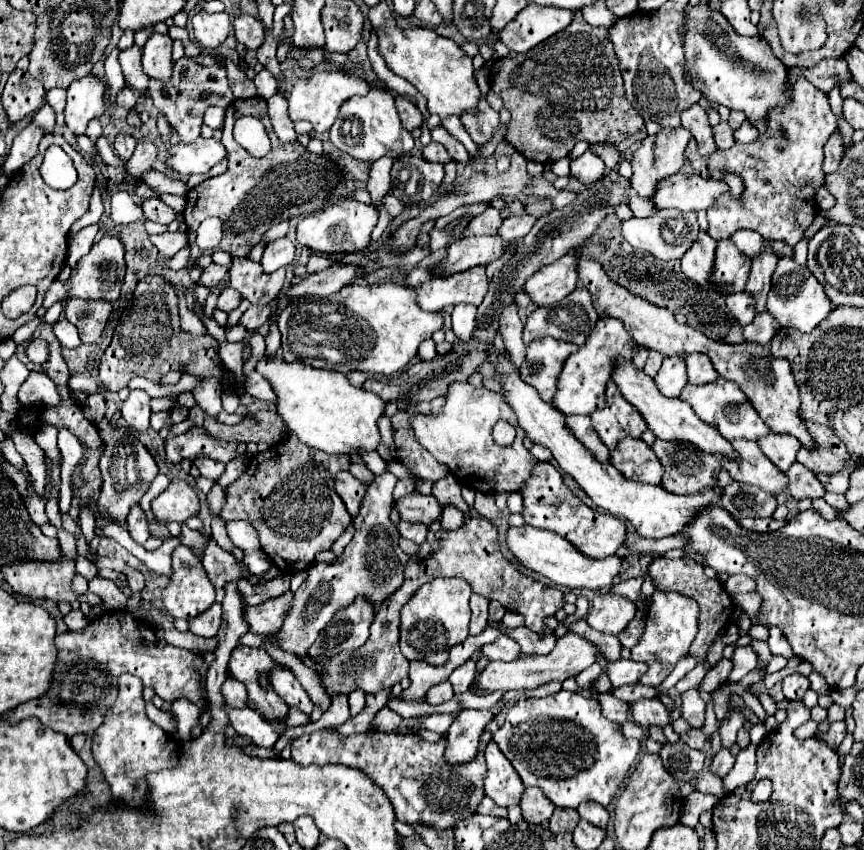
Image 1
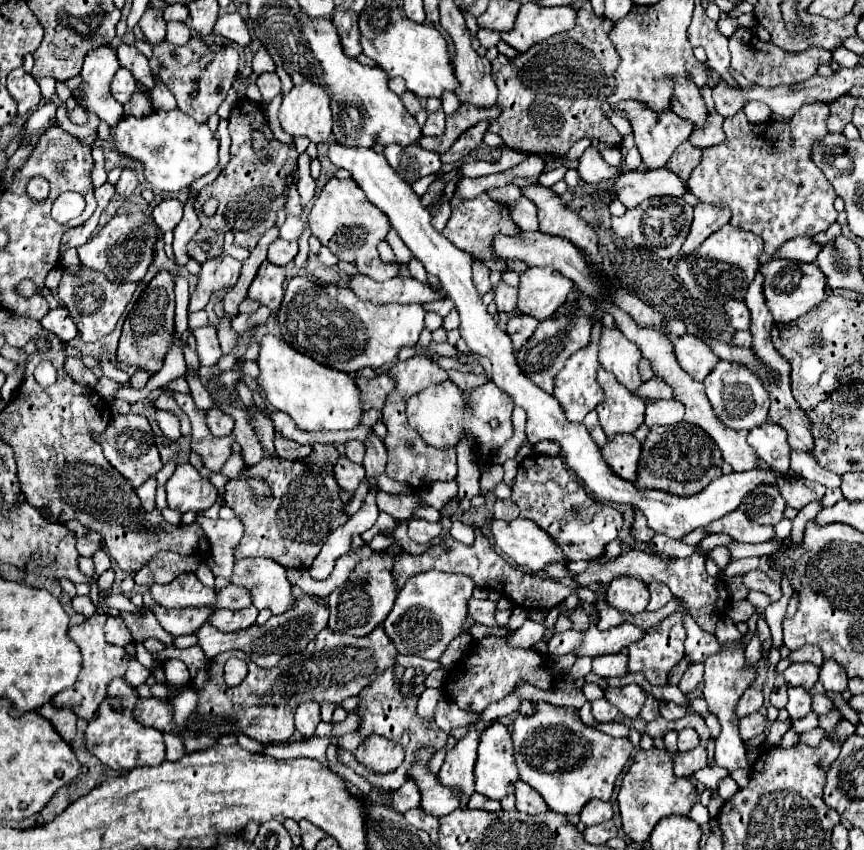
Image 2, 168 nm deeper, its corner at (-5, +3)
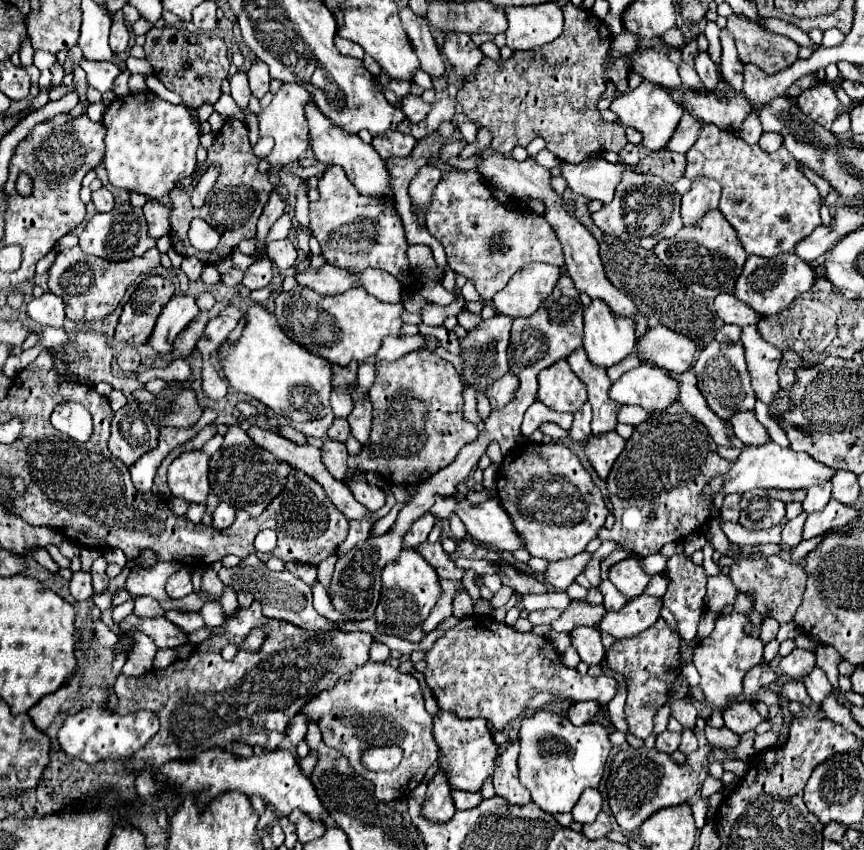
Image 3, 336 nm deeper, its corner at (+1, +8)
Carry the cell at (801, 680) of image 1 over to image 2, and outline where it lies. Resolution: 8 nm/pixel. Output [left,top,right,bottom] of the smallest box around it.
[782,662,820,690]

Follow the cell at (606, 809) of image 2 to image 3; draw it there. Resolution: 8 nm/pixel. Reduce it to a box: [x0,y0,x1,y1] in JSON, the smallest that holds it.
[572,789,602,823]

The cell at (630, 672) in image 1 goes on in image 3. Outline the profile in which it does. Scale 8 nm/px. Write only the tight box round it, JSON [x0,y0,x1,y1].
[570,627,606,665]

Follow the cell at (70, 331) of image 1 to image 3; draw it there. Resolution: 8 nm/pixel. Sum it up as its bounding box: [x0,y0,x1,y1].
[28,291,64,327]

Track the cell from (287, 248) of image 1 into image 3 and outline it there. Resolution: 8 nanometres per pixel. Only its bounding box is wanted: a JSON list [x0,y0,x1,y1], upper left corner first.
[266,239,298,271]

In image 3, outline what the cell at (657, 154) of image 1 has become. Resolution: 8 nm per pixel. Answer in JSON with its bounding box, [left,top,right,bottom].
[610,79,684,151]

